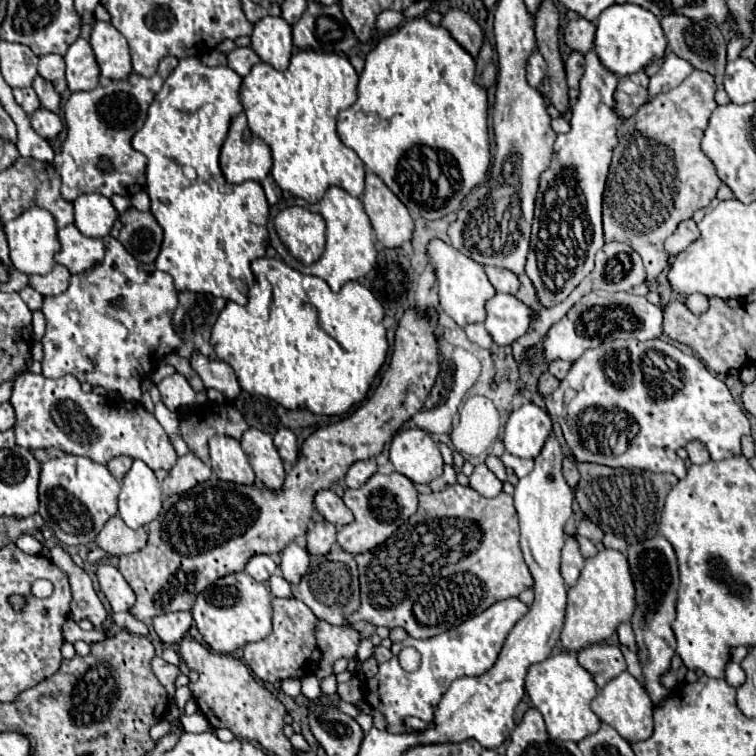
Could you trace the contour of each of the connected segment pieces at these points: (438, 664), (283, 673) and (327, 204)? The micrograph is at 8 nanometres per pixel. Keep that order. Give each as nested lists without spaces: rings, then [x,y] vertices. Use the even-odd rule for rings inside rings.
[[[511,597],[511,599],[493,603],[481,615],[477,615],[477,617],[461,623],[459,627],[449,629],[437,637],[425,639],[425,641],[407,637],[399,643],[393,643],[393,647],[391,647],[393,657],[389,661],[381,663],[379,673],[375,675],[375,679],[379,683],[379,693],[377,693],[377,697],[367,699],[373,705],[373,709],[379,709],[387,717],[387,731],[391,731],[391,733],[411,731],[403,725],[405,717],[419,717],[423,721],[431,721],[439,699],[443,697],[443,693],[455,679],[465,677],[465,675],[477,677],[477,675],[487,673],[495,665],[497,655],[499,655],[509,631],[527,611],[529,611],[529,607],[525,603],[521,603],[517,597]],[[405,645],[413,645],[421,653],[421,667],[413,673],[405,673],[405,669],[401,669],[399,659],[397,659],[399,651]]]
[[[273,597],[273,631],[257,641],[257,643],[247,643],[243,659],[249,665],[249,669],[259,675],[261,681],[275,683],[287,677],[299,677],[307,673],[315,673],[319,661],[321,661],[321,651],[317,651],[315,635],[315,615],[309,611],[309,607],[303,601],[297,601],[295,597],[279,599]]]
[[[329,187],[325,197],[319,203],[309,205],[309,209],[321,213],[323,219],[327,221],[325,251],[317,263],[307,267],[309,275],[317,275],[317,277],[325,279],[327,285],[337,293],[347,281],[357,281],[359,277],[367,275],[376,267],[377,251],[375,243],[373,243],[373,227],[363,209],[361,199],[351,197],[341,187]]]

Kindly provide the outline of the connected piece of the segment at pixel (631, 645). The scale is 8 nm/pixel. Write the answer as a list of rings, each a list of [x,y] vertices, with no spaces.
[[[621,623],[619,629],[617,629],[617,635],[619,635],[619,645],[627,645],[629,651],[633,651],[633,653],[639,655],[639,647],[637,647],[631,623]]]

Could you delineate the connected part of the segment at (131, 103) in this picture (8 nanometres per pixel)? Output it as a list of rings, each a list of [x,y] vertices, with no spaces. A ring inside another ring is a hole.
[[[165,57],[153,77],[141,77],[131,73],[127,79],[115,81],[101,77],[93,91],[73,93],[65,103],[67,139],[61,151],[53,159],[53,167],[63,179],[61,195],[67,201],[75,201],[83,193],[101,193],[105,197],[123,195],[131,197],[145,189],[145,165],[147,157],[131,147],[131,137],[145,123],[145,113],[159,93],[165,77],[177,67],[175,57]],[[99,157],[107,157],[113,163],[113,171],[101,171],[97,167]]]

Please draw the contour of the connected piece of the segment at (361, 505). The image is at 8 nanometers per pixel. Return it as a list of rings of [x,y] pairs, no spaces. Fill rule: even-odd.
[[[375,473],[369,481],[359,489],[345,489],[343,495],[345,505],[353,511],[355,521],[341,527],[337,533],[337,543],[349,553],[365,553],[373,547],[381,545],[387,537],[397,531],[397,523],[393,519],[409,519],[417,511],[417,489],[415,485],[401,473]]]

